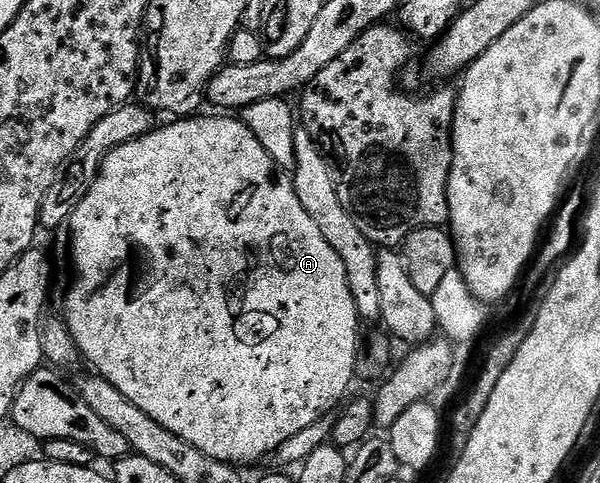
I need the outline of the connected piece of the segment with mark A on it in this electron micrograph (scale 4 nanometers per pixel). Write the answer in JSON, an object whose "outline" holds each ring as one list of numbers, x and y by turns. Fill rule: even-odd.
{"outline":[[192,115,186,119,175,119,170,122,172,125,160,124,150,133,141,135,137,139,117,147,107,156,105,163,99,168,99,177,91,184,89,191,73,211,69,222,69,230,71,229,71,265,75,268,75,278,72,279,71,286,67,289,67,298,63,301,61,317,76,341,76,347,79,349,82,360,88,361,95,368,92,370,104,381,109,382,113,387,117,387,117,391,121,391,121,395,125,395,125,399,129,399,129,403,133,403,133,407,141,407,141,411,145,411,145,415,149,415,149,419,161,423,161,427,173,431,173,435,185,439,185,443,197,447,197,451,201,451,218,461,223,461,227,465,244,467,243,465,257,464,262,457,269,456,270,458,275,455,287,439,292,439,299,431,304,431,305,427,317,422,327,412,334,410,339,405,337,403,346,395,351,381,356,380,355,360,357,359,357,347,361,336,361,328,359,329,361,318,353,303,353,291,349,291,349,275,345,275,345,263,341,263,341,255,337,255,337,251,333,251,333,247,329,247,325,235,321,235,321,227,317,227,317,223,313,223,309,211,305,211,305,207,301,207,301,199,297,199,294,184,288,178,287,181,283,178,286,176,273,163,269,151,265,151,265,147,261,147,261,143,257,143,257,135,253,135,253,131,249,131,249,127,238,116,203,116]]}

